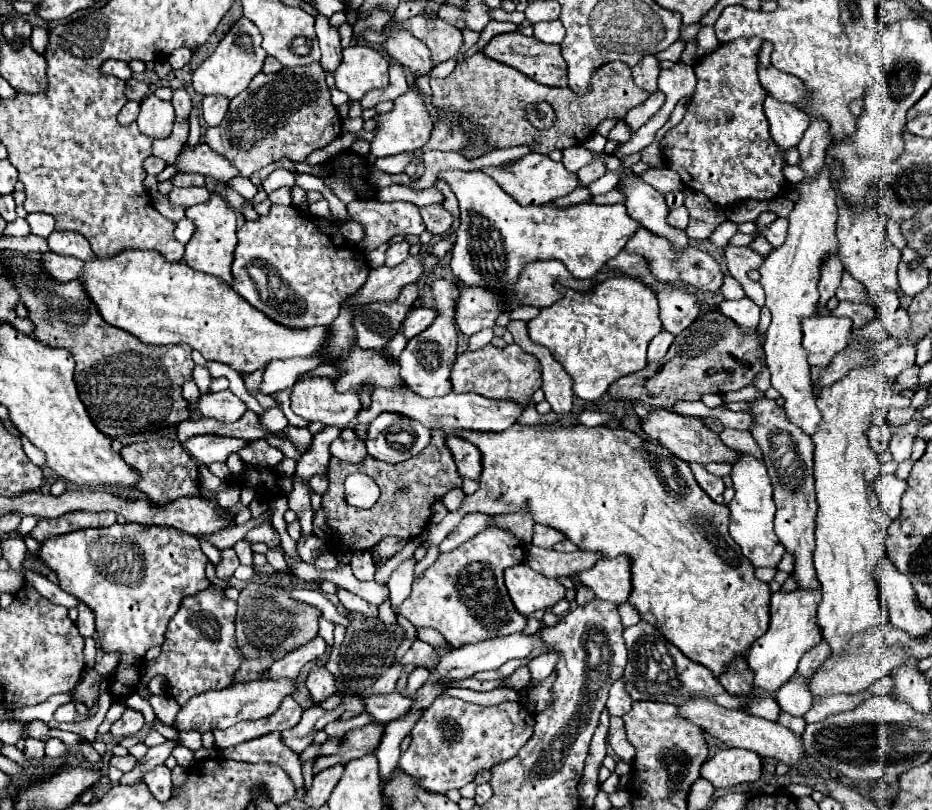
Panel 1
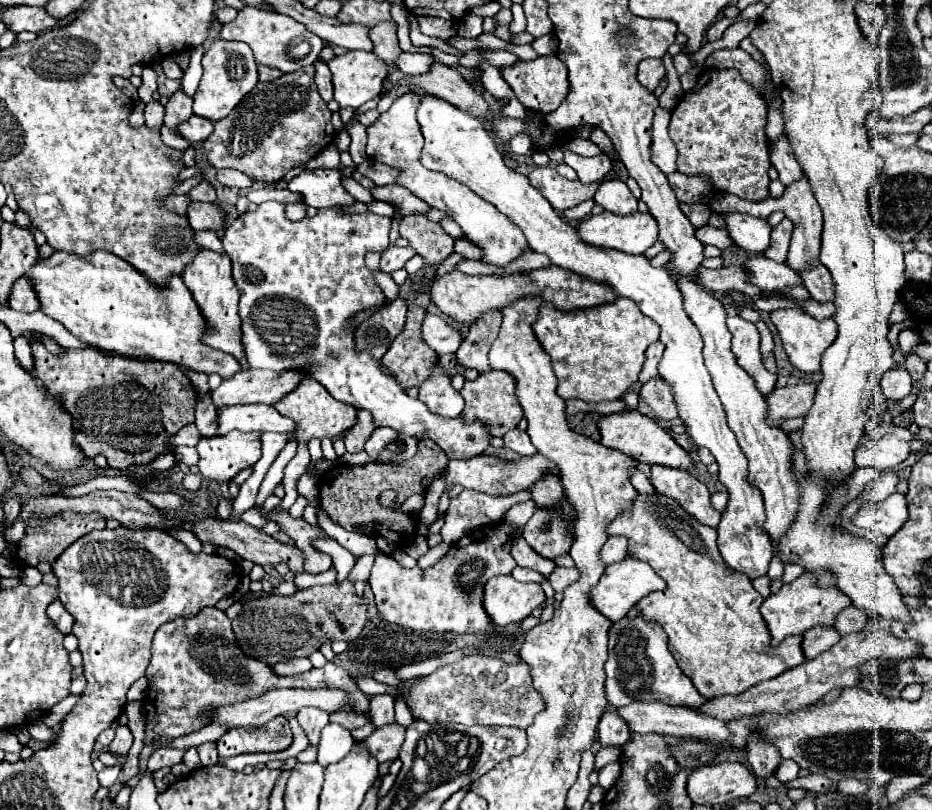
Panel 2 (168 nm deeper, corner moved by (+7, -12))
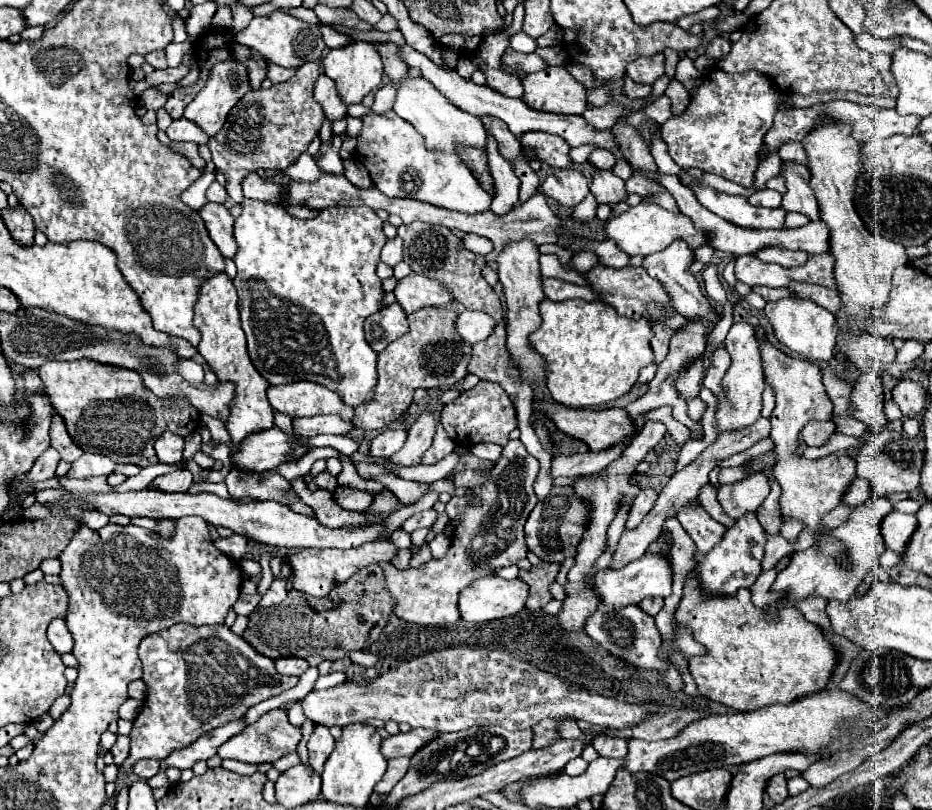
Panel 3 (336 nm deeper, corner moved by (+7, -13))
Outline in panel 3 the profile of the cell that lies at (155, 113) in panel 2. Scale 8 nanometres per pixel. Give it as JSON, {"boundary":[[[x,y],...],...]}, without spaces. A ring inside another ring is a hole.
{"boundary":[[[149,88],[149,90],[145,90],[145,92],[139,96],[139,100],[145,104],[147,110],[159,110],[159,108],[165,106],[167,96],[161,94],[157,88]]]}

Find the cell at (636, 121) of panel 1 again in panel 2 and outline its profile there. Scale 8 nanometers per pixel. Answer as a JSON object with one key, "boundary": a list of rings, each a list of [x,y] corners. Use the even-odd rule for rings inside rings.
{"boundary":[[[535,167],[535,171],[529,175],[529,181],[533,183],[533,187],[537,187],[541,191],[541,195],[553,205],[553,209],[557,211],[565,211],[571,209],[587,199],[593,199],[599,183],[581,183],[579,179],[569,181],[565,177],[561,177],[555,167]]]}

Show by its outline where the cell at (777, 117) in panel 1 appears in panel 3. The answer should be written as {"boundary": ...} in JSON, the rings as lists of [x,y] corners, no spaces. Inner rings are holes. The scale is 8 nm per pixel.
{"boundary":[[[783,162],[781,176],[785,180],[785,194],[783,194],[783,210],[785,212],[801,212],[811,220],[819,220],[817,200],[809,186],[809,168],[799,162]]]}

